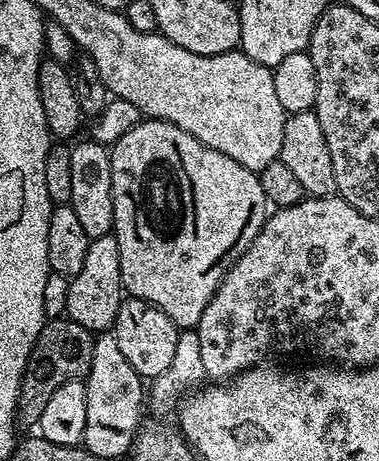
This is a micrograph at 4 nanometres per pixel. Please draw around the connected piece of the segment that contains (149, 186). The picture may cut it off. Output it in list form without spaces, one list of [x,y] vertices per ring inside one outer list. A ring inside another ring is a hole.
[[[144,118],[110,148],[113,169],[114,237],[121,261],[123,290],[132,299],[149,301],[180,329],[199,326],[205,305],[217,293],[223,276],[249,249],[269,214],[256,172],[245,169],[197,141],[185,129],[160,119]]]

